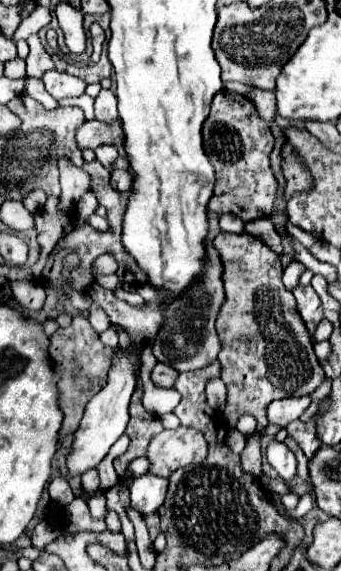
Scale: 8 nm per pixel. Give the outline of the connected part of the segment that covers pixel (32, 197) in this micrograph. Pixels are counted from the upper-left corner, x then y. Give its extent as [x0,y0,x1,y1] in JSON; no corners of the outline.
[24,192,46,212]

